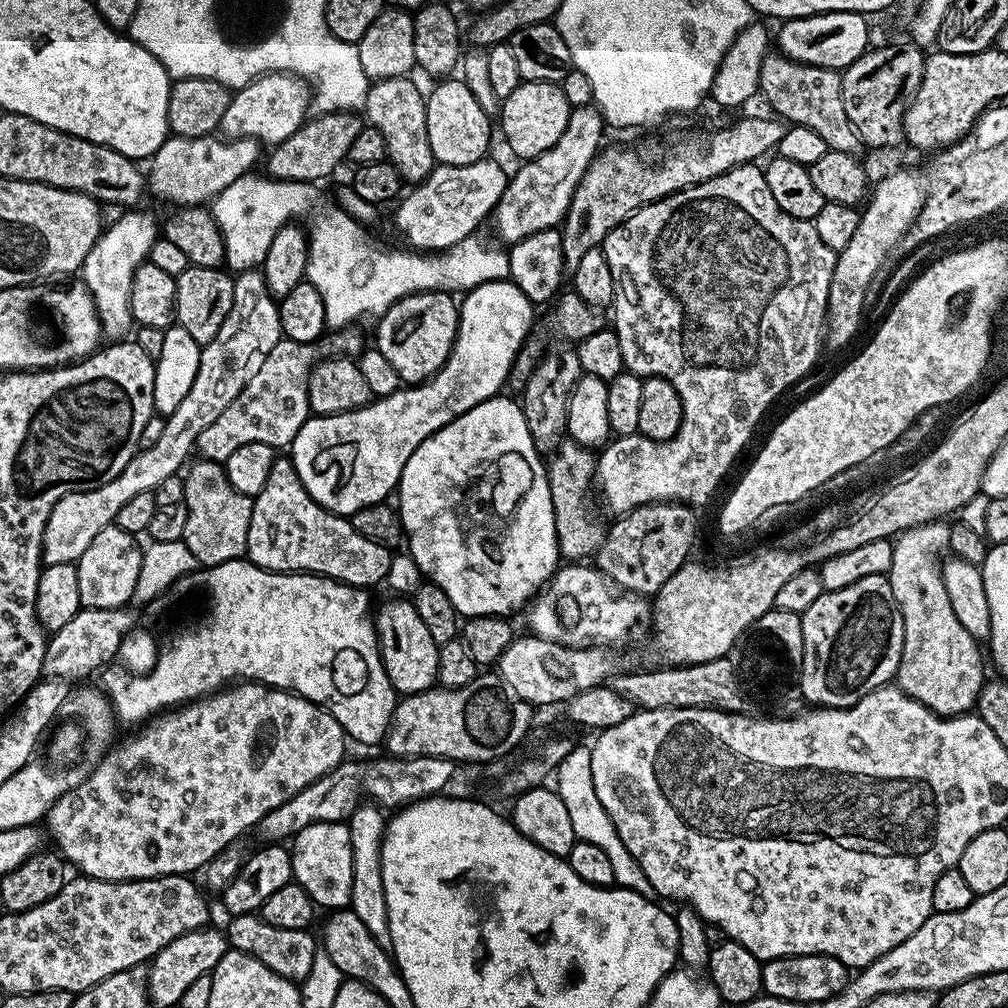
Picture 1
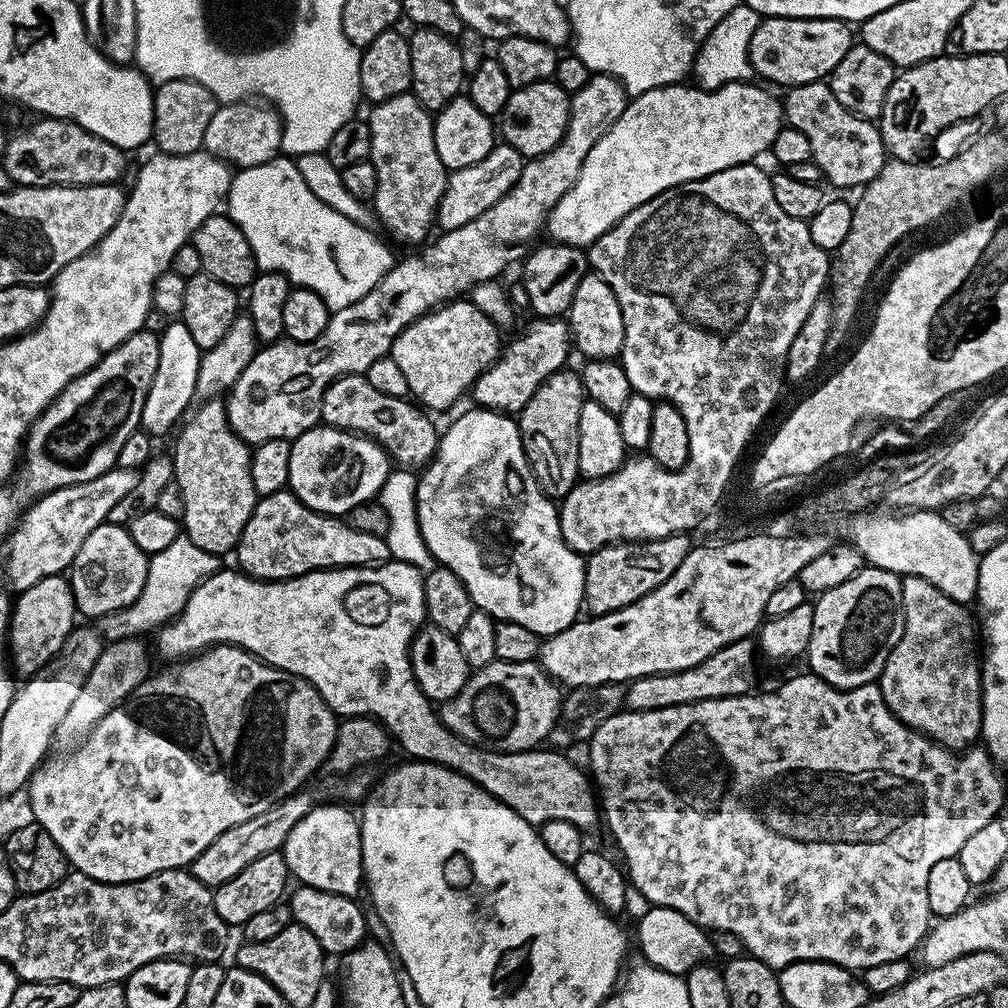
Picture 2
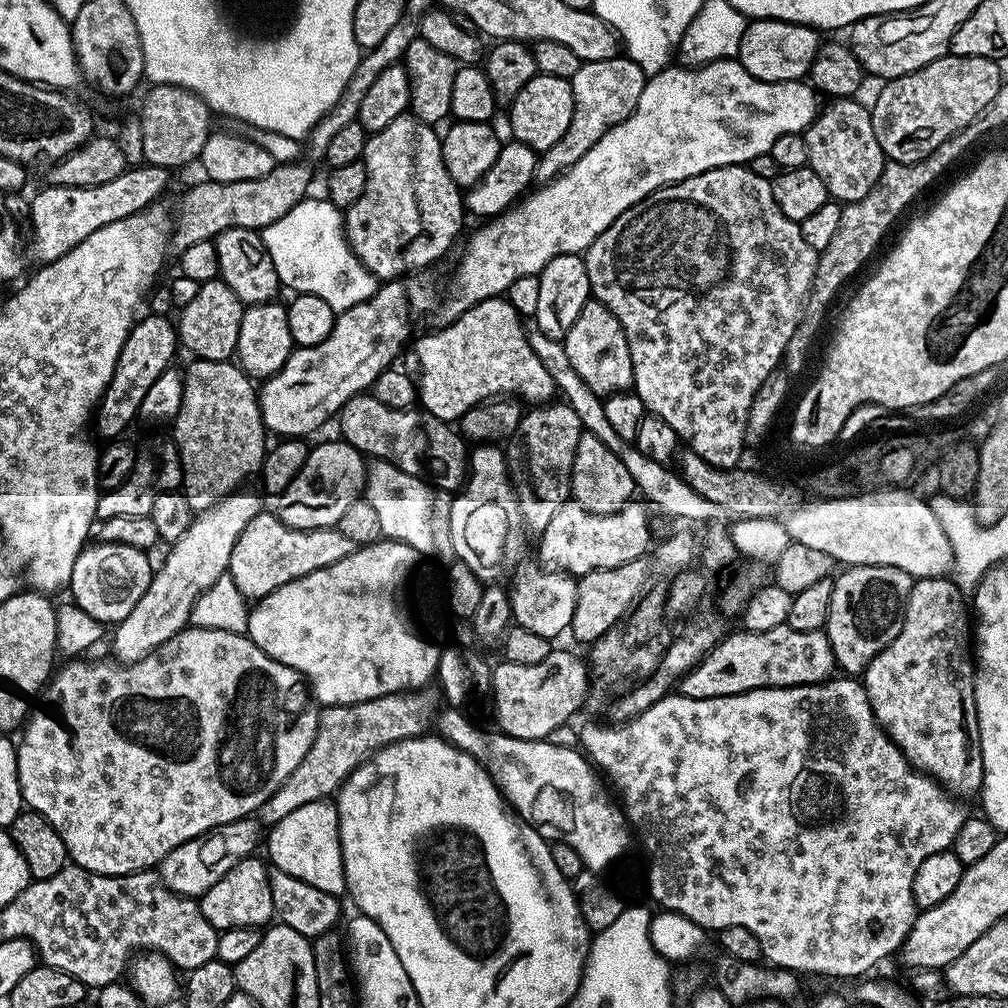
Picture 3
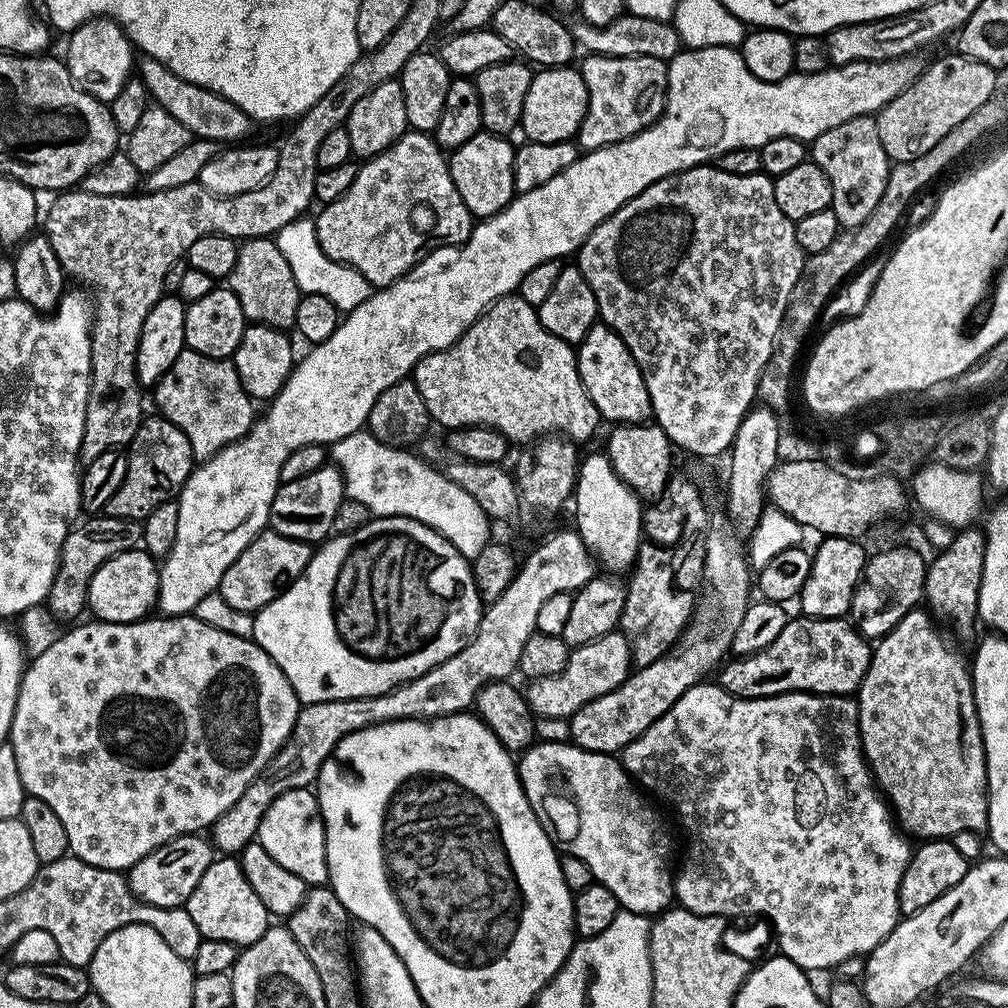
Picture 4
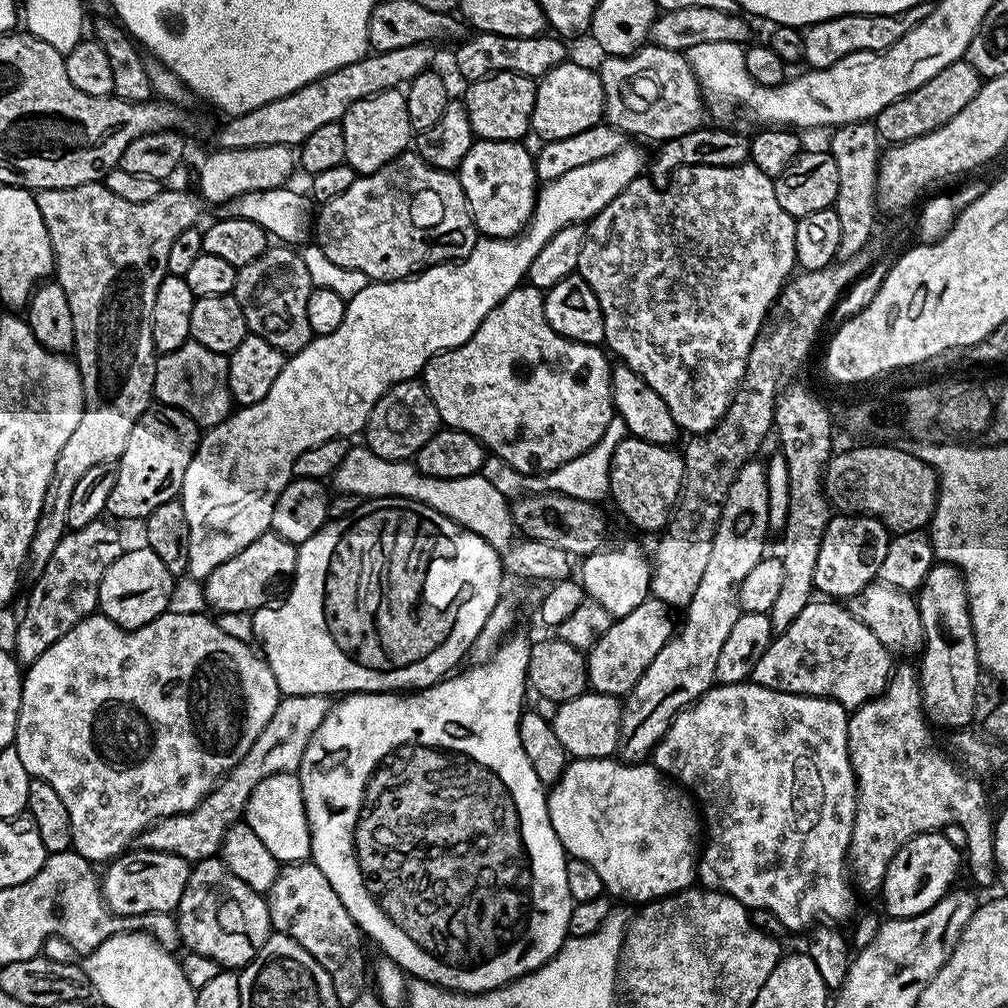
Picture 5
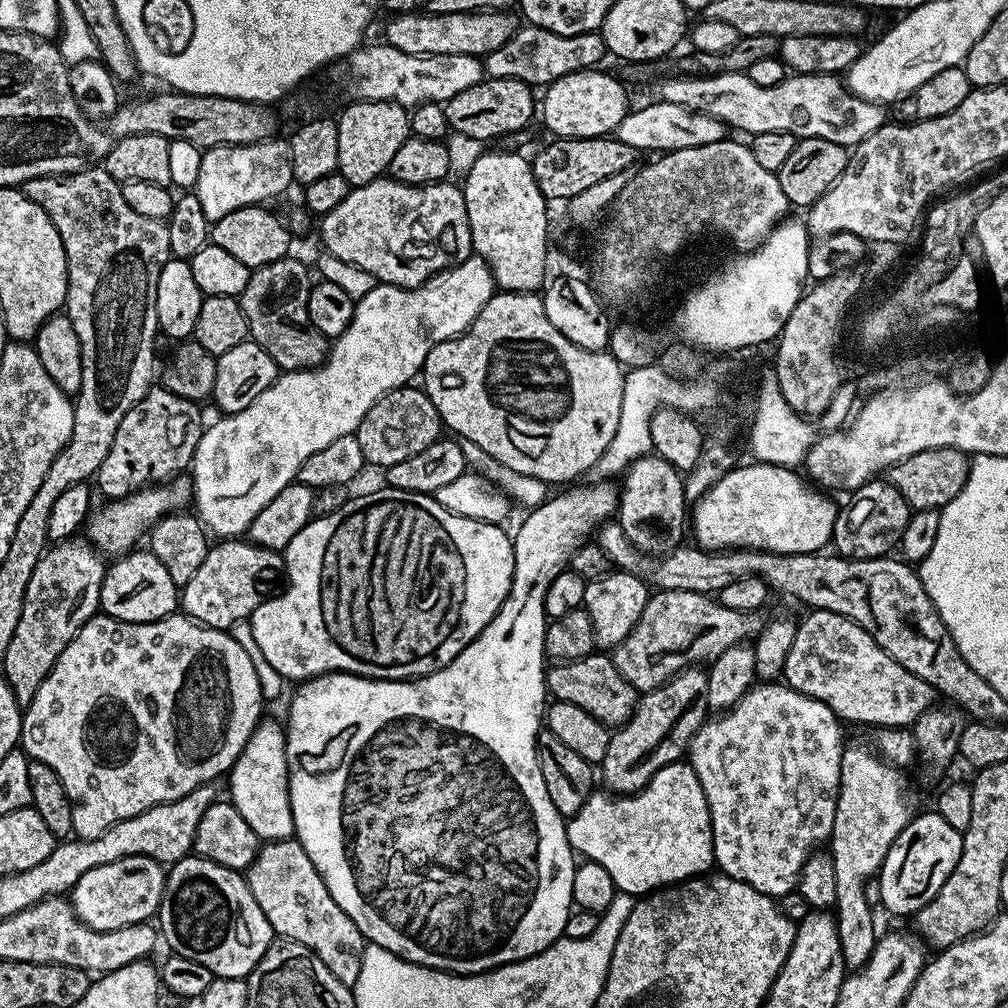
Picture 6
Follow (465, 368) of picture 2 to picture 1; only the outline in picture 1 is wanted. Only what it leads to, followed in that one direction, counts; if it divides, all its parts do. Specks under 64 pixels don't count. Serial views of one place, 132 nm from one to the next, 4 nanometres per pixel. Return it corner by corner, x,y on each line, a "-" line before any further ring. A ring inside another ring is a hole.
415,292
413,296
394,302
379,317
374,347
398,370
405,385
421,384
429,380
444,365
460,321
457,301
446,292

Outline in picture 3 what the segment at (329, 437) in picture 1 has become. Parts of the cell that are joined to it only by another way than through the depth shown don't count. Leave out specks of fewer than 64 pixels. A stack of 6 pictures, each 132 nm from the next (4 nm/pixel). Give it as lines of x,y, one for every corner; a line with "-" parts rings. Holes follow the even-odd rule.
343,438
328,440
311,449
306,458
306,466
298,470
298,478
286,486
286,490
275,501
274,511
276,517
286,525
287,528
298,530
314,530
315,528
335,528
338,518
346,511
350,502
361,499
366,483
366,460
365,457
354,446
350,446

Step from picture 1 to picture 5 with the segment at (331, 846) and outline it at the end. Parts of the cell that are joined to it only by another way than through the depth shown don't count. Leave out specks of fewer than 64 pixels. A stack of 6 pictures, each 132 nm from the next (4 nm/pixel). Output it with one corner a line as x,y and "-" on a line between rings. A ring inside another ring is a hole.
276,770
272,775
262,778
262,782
258,782
258,786
254,786
250,794
248,805
244,807
243,819
281,865
304,862
311,857
312,839
304,809
302,786
295,771

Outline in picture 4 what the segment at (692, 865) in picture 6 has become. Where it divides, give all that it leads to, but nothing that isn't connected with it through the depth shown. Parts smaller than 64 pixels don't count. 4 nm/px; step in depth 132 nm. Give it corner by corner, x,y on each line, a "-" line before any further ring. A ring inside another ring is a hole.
536,742
524,749
518,756
518,771
520,773
520,781
524,787
526,798
530,802
530,806
534,810
534,814
538,818
538,822
544,828
550,830
554,837
555,843
562,846
563,851
567,855
574,858
582,858
582,862
586,862
592,870
592,876
595,883
606,886
606,890
610,890
610,894
614,894
614,898
618,898
621,909
625,912
639,912
640,915
655,918
665,911
673,903
674,900
674,860
672,864
672,836
668,832
664,832
664,828
660,824
656,824
656,816
652,813
652,808
643,800
641,789
637,787
631,776
624,769
623,763
615,755
606,752
591,752
585,748
579,748
578,745
567,743
541,743

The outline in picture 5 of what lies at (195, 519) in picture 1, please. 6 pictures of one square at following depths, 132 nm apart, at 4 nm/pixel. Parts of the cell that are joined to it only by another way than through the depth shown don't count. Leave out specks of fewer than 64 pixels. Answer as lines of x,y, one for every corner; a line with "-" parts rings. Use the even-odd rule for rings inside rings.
189,339
178,350
163,353
156,361
152,395
165,408
185,412
197,429
216,428
234,411
234,401
228,385
228,356
206,350
198,341

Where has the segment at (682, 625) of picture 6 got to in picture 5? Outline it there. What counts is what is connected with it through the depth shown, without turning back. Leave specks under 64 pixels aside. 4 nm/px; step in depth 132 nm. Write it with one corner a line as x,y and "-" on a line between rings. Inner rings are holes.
649,598
638,606
638,610
630,610
630,614
613,619
610,630
598,638
598,642
586,652
586,667
589,685
595,691
605,692
608,696
617,698
627,697
636,687
638,678
646,674
646,666
658,658
662,646
672,639
673,609
661,600

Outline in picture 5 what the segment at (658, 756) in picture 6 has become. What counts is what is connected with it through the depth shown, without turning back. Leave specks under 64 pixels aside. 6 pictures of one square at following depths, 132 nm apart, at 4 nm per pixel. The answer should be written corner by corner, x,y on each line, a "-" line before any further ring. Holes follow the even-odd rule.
749,462
738,470
734,482
730,486
728,496
720,506
720,521
714,534
714,542
710,546
710,562
702,573
702,582
698,582
698,590
694,590
694,598
686,605
683,613
684,629
677,631
672,639
662,646
658,658
646,666
646,674
638,678
636,687
628,693
622,704
620,718
620,743
618,756
625,764
642,764
651,757
656,743
666,734
672,720
684,711
689,704
695,704
709,688
713,687
718,666
718,654
722,651
722,645
726,643
726,637
734,622
740,617
740,603
738,602
738,590
742,586
742,578
758,566
758,562
765,559
764,539
770,533
768,522
768,473
763,463

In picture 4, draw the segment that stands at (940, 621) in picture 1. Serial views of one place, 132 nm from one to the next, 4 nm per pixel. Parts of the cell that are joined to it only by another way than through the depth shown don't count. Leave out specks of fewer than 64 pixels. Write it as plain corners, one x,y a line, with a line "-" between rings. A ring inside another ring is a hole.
917,606
906,614
906,618
902,618
902,622
898,622
898,626
894,626
894,630
890,630
885,636
875,641
872,648
872,661
868,663
868,669
860,683
856,700
860,723
860,748
864,751
864,758
868,762
868,769
872,771
876,787
886,797
899,827
905,833
913,837
920,836
919,838
950,838
962,830
983,833
988,827
988,771
986,770
984,739
980,733
980,719
972,693
970,664
966,656
964,660
962,653
952,649
951,642
940,633
939,627
941,628
941,625
934,619
931,611

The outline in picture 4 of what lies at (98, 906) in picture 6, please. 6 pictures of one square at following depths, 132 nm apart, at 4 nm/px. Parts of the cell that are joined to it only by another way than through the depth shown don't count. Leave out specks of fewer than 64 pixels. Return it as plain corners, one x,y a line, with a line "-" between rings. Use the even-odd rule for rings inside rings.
200,834
179,836
146,854
134,867
127,869
128,885
138,899
150,906
178,908
187,905
190,894
194,894
194,886
198,886
213,859
211,839

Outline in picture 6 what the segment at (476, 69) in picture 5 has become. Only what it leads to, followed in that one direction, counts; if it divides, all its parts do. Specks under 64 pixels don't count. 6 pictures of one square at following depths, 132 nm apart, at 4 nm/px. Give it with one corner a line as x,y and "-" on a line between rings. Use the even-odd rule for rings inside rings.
531,26
517,27
510,42
498,46
483,61
485,73
491,79
514,78
533,86
547,86
566,74
595,69
606,56
604,38
600,32
586,34
554,34
554,30
542,30

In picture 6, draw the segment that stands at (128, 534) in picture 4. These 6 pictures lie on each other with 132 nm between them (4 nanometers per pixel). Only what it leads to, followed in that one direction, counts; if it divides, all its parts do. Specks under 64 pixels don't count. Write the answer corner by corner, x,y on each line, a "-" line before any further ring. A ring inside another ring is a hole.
84,538
53,543
40,557
38,566
34,566
34,574
30,574
30,583
26,586
22,618
18,618
14,638
10,638
10,646
6,646
6,658
2,661
3,679
7,680
10,690
14,690
14,698
22,706
28,705
34,694
38,694
38,686
42,686
50,670
54,670
54,662
58,662
62,650
70,646
78,630
82,630
82,626
86,626
86,622
100,612
100,595
105,571
105,557

